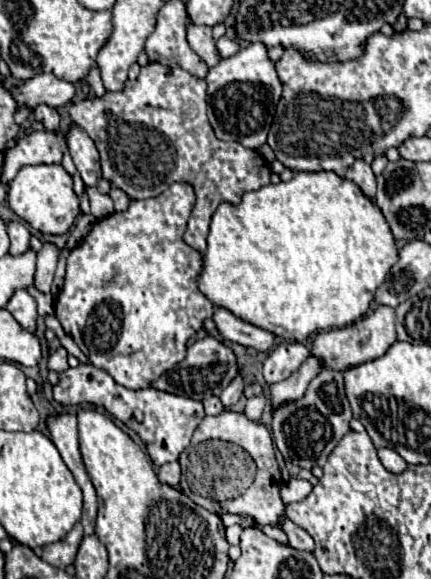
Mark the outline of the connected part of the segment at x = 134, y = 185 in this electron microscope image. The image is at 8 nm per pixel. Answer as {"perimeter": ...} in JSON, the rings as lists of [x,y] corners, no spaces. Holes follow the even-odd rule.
{"perimeter":[[[148,63],[142,67],[136,81],[128,81],[124,91],[118,93],[106,93],[104,97],[96,99],[84,99],[70,107],[70,115],[74,123],[84,129],[90,139],[96,143],[100,161],[102,161],[102,177],[106,177],[112,187],[120,187],[130,199],[148,199],[160,195],[172,181],[188,181],[192,183],[196,191],[196,205],[192,211],[192,217],[188,221],[188,229],[184,233],[184,241],[194,247],[200,253],[206,253],[206,237],[208,237],[208,225],[210,217],[216,211],[220,203],[238,205],[242,195],[246,191],[256,191],[260,187],[270,185],[270,165],[266,159],[242,147],[240,143],[226,143],[214,137],[214,129],[208,123],[206,115],[206,81],[190,75],[188,71],[180,67],[166,67],[160,63]],[[182,135],[194,135],[194,141],[186,141],[184,151],[188,151],[188,157],[182,157],[182,149],[174,149],[176,155],[166,155],[166,149],[174,147],[178,137]]]}

